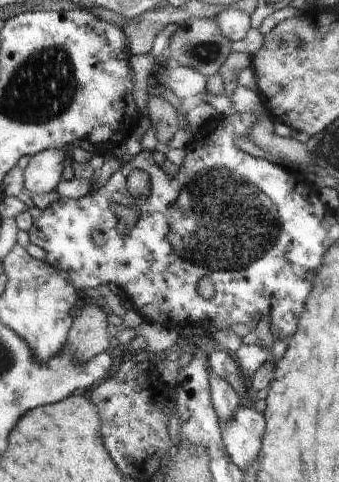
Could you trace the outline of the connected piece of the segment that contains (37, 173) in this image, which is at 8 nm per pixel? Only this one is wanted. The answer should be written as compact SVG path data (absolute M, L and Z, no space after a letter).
M51 149L32 156L27 168L22 171L24 176L24 188L30 191L33 195L45 195L56 191L59 183L62 183L62 172L64 170L64 154L65 150Z

